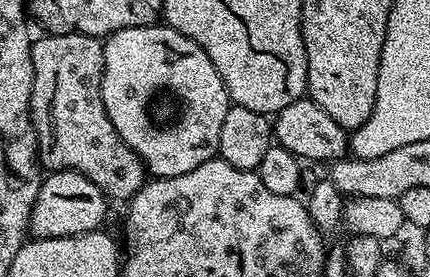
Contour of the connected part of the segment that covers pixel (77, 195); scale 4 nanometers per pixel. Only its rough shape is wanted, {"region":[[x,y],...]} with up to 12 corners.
{"region":[[59,169],[32,207],[35,238],[103,228],[106,194],[83,173]]}

